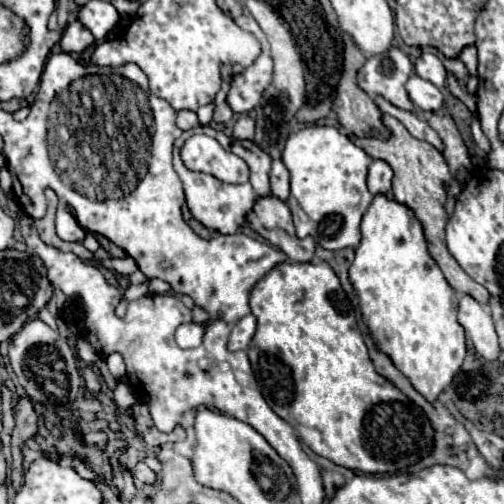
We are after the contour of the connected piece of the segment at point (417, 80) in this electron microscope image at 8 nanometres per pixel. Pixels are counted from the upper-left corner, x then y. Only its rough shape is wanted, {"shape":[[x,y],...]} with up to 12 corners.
{"shape":[[410,76],[406,90],[422,110],[440,110],[442,92],[424,78]]}

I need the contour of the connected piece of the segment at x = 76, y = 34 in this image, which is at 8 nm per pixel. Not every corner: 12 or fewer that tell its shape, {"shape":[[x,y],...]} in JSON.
{"shape":[[74,20],[62,34],[64,52],[84,52],[94,36]]}

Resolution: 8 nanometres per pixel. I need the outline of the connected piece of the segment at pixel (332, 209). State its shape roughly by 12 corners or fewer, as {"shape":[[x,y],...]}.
{"shape":[[338,128],[290,134],[298,238],[356,248],[370,156]]}

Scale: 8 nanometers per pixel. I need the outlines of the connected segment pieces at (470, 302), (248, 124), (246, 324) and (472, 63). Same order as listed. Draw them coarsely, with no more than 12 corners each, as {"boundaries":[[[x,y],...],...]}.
{"boundaries":[[[460,296],[458,322],[486,360],[500,346],[492,314],[470,296]],[[242,114],[234,138],[254,140],[254,118]],[[254,314],[232,326],[230,350],[248,350],[256,332]],[[466,46],[460,60],[466,64],[470,76],[476,76],[478,54],[476,46]]]}

